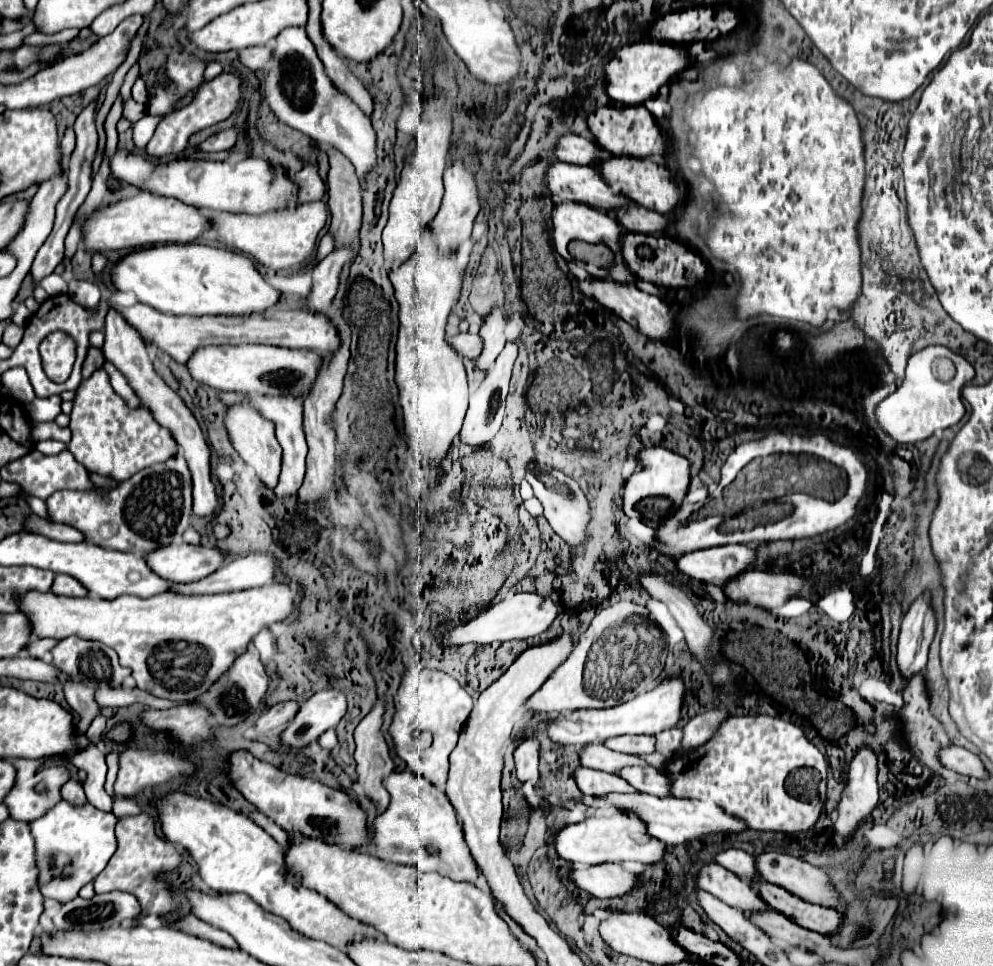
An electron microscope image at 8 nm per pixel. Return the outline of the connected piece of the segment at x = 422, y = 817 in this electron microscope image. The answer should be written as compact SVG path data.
M414 771L392 773L386 779L386 789L390 791L390 805L372 821L372 847L376 847L372 853L386 861L414 865L420 871L436 871L454 881L476 883L480 869L464 841L448 795Z

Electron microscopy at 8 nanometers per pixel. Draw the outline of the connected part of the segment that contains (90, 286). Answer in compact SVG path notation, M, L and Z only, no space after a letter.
M72 279L68 283L68 295L88 311L96 311L100 305L100 287L94 281Z

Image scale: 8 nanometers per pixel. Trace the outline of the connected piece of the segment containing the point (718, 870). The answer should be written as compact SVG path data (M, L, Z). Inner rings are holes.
M708 863L698 873L698 887L712 893L720 901L724 901L730 907L736 907L744 913L754 911L772 911L766 901L762 901L760 893L752 887L752 883L746 883L728 869L722 869L718 863Z

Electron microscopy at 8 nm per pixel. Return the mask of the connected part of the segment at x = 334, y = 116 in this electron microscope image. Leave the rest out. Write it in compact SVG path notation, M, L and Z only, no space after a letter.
M290 27L284 29L278 37L276 37L278 45L274 49L274 57L272 63L268 65L268 75L262 81L262 91L266 95L266 103L270 105L270 109L276 113L276 117L280 121L284 121L286 125L310 135L312 139L316 139L320 145L334 145L338 151L342 151L356 167L356 175L360 179L364 179L368 173L372 173L372 169L376 167L376 133L372 129L370 119L346 97L342 97L342 93L338 93L332 85L332 81L326 77L322 61L318 59L312 41L306 35L306 29L298 29L298 27Z

